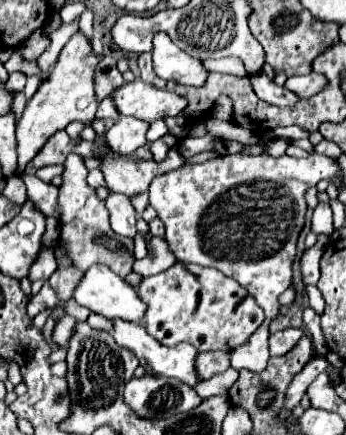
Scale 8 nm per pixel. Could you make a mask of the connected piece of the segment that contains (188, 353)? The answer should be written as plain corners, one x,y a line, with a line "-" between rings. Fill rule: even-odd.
116,319
116,321
112,321
112,323
114,323
114,327
112,327
112,337
114,337
114,341
116,341
120,347
132,351
132,353
138,357
140,365
142,365
148,373
152,373
152,375
164,375
164,377
174,377
174,379
184,381
184,383
190,385
190,387
198,381
196,371
194,371
194,359
196,359
196,353
198,353
198,351
196,351
192,345
188,345
188,343
180,343
180,345
176,345
176,347
160,345
160,341
156,341
154,337
150,337
142,325
136,325
136,323
130,323
130,321
120,321
120,319

